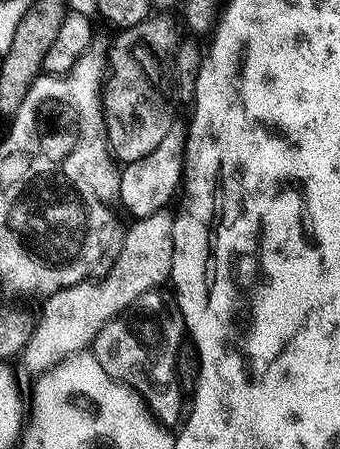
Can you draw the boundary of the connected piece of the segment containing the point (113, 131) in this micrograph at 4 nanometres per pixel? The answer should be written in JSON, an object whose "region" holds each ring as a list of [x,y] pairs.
{"region":[[[150,16],[139,24],[124,27],[117,32],[113,38],[113,46],[111,42],[108,47],[107,77],[103,83],[101,106],[105,109],[105,135],[109,137],[109,148],[118,163],[143,160],[143,156],[147,156],[147,152],[152,152],[163,141],[163,136],[167,136],[167,132],[171,132],[171,128],[175,125],[173,118],[175,102],[171,97],[169,73],[177,48],[182,41],[182,35],[177,35],[177,26],[171,19]]]}

